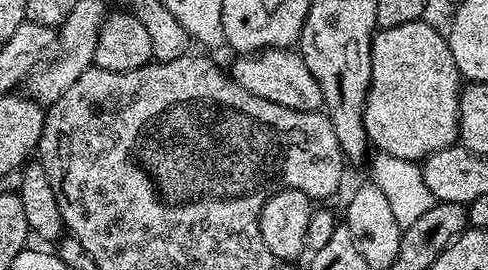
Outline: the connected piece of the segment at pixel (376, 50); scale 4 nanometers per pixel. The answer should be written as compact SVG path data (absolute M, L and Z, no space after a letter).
M420 18L376 31L371 43L371 89L363 111L368 139L380 153L416 162L426 160L437 150L452 147L459 138L461 77L446 35L425 21Z

